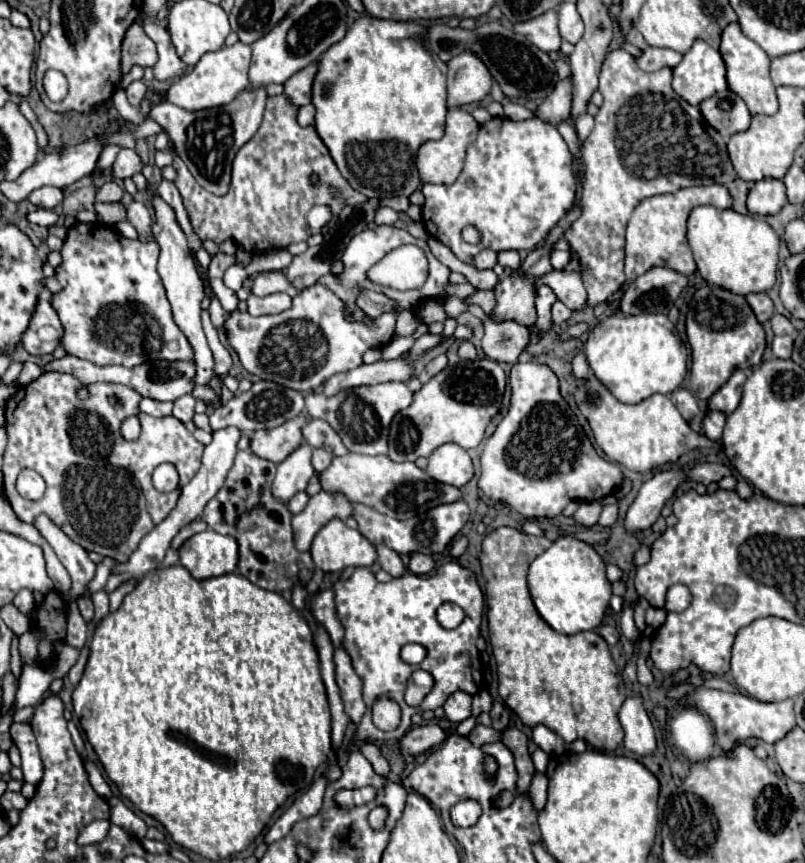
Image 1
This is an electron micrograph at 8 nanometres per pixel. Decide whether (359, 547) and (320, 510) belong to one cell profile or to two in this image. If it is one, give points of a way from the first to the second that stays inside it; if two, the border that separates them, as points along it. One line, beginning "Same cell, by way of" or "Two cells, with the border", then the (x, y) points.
Two cells, with the border (310, 550), (314, 537), (326, 523), (335, 518), (345, 520)

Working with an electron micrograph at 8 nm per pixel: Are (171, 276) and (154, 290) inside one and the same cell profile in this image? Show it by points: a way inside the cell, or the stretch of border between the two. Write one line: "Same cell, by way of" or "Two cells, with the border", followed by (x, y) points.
Two cells, with the border (154, 240), (158, 242), (160, 248), (157, 270), (164, 284), (174, 321), (192, 346), (193, 360)

